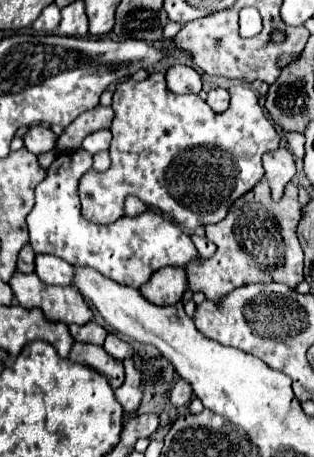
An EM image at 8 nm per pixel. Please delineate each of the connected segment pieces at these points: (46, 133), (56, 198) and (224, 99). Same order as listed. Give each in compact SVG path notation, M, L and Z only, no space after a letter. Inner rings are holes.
M37 125L37 127L31 127L25 135L25 147L35 153L35 155L43 155L51 149L55 149L57 145L57 135L49 129L49 127L43 127L43 125Z
M83 149L57 155L55 163L47 169L47 179L37 185L35 207L27 215L35 253L61 257L73 267L91 267L107 279L135 289L139 289L157 269L167 265L187 267L187 263L199 255L185 229L155 211L147 211L139 217L123 217L109 225L97 225L83 219L77 187L79 179L91 169L91 163L91 155Z
M211 89L207 95L207 105L215 111L215 113L223 113L229 105L229 93L225 89Z

